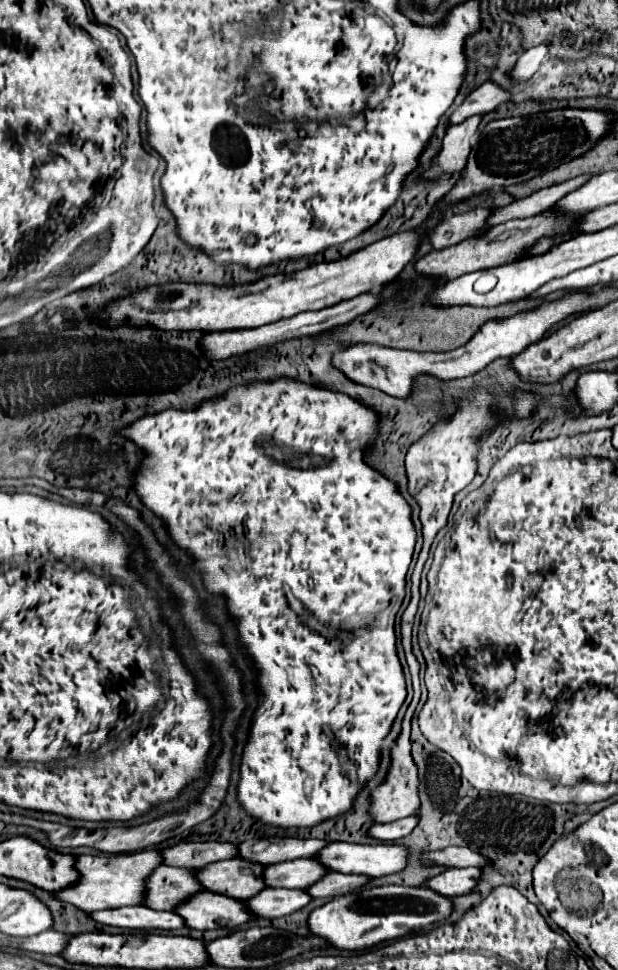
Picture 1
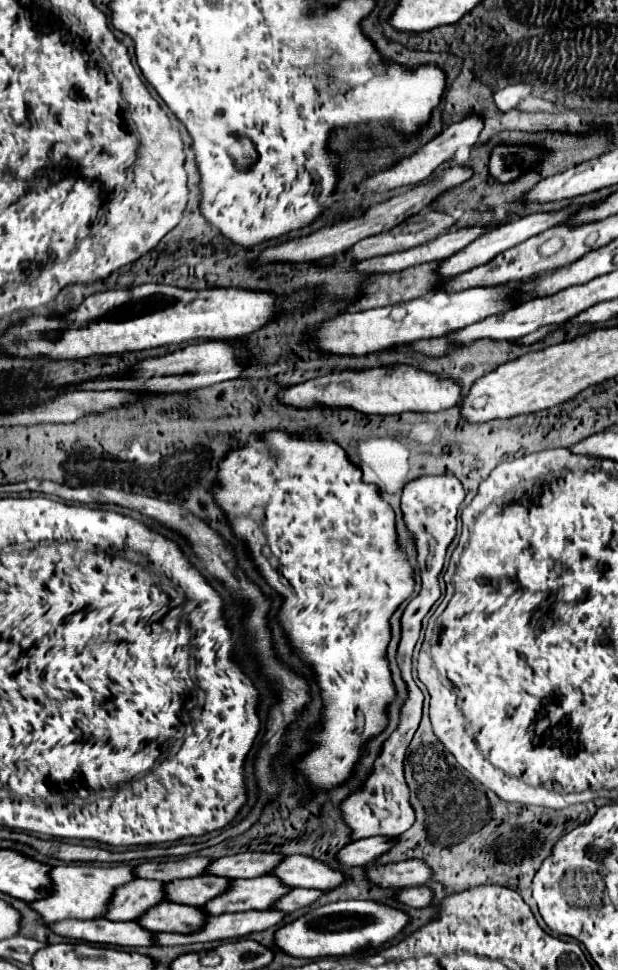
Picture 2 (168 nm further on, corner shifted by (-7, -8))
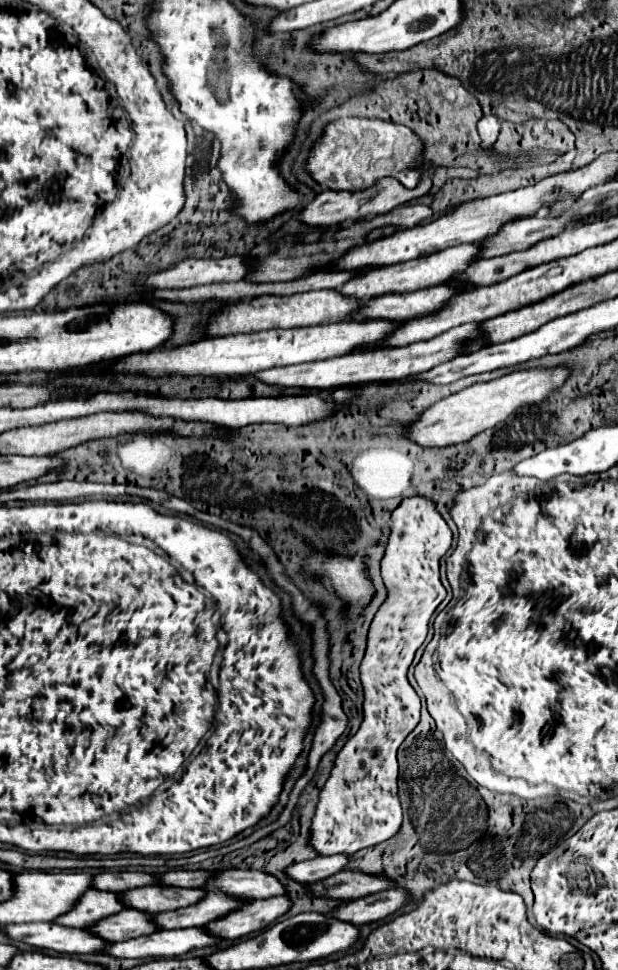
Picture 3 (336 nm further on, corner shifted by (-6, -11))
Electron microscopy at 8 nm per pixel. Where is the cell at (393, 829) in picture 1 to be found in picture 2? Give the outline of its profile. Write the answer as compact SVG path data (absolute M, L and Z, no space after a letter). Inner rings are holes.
M384 836L356 840L356 842L346 844L336 854L336 860L344 866L366 866L366 864L378 860L384 852L388 852L392 848L392 844L396 844L396 840L384 838Z

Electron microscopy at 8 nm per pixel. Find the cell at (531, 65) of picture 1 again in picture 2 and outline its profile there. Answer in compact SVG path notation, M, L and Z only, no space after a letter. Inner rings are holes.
M522 82L510 84L510 86L502 88L502 90L498 90L498 92L494 94L494 102L496 102L498 112L508 112L508 110L512 110L522 98L530 96L530 92L532 92L532 86L530 86L530 84L522 84Z

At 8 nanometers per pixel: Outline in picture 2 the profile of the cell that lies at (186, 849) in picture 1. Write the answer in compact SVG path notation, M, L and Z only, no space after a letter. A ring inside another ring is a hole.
M188 856L188 858L172 860L172 862L142 862L142 864L134 866L132 872L136 872L136 878L160 880L166 884L166 882L172 882L178 878L200 876L208 864L210 864L208 858Z

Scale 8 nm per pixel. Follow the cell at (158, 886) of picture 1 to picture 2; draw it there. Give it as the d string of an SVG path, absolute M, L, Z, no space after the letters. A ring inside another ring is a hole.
M130 880L128 884L122 884L116 888L116 896L112 896L112 904L108 904L108 920L136 920L146 910L156 906L164 900L164 884L158 880Z

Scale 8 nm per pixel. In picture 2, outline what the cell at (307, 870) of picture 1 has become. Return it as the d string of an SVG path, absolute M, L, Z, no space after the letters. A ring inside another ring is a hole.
M260 876L252 880L230 880L230 886L224 894L212 898L204 912L210 916L220 914L236 914L248 910L268 910L280 896L290 892L284 884L280 884L274 876Z

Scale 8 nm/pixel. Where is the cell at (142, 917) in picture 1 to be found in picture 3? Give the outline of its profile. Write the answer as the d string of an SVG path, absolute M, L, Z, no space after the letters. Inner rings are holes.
M25 923L5 927L7 935L35 947L45 947L57 953L99 953L111 943L87 929L63 927L57 923Z

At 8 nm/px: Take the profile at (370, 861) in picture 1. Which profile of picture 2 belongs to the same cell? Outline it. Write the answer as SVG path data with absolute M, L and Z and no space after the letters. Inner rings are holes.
M286 856L272 872L284 886L294 888L316 888L316 890L332 890L344 882L344 874L332 870L330 866L308 858L308 856Z

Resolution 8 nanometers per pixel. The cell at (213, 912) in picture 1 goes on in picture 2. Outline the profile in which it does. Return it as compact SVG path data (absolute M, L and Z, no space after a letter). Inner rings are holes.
M160 902L156 908L150 908L140 916L138 924L142 928L148 928L148 932L194 932L202 928L204 920L208 916L194 906L184 906L184 904L172 904L172 902Z

